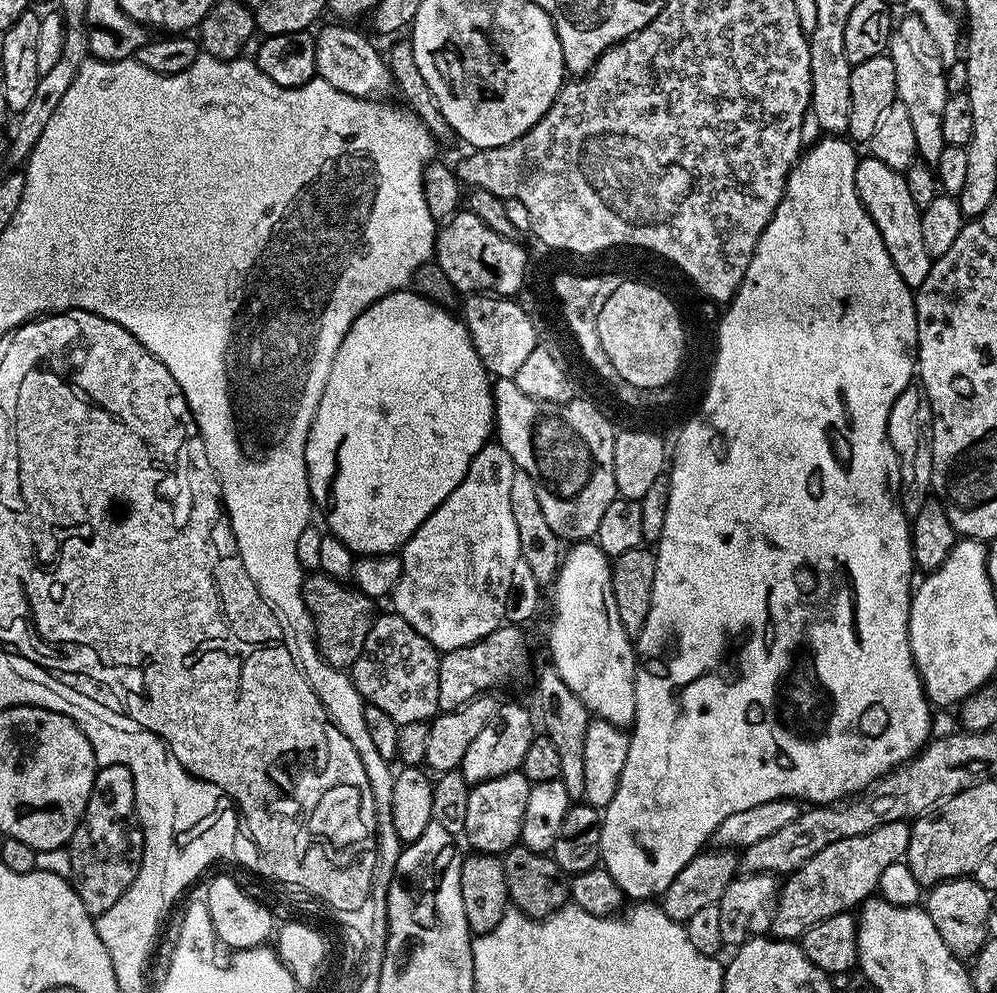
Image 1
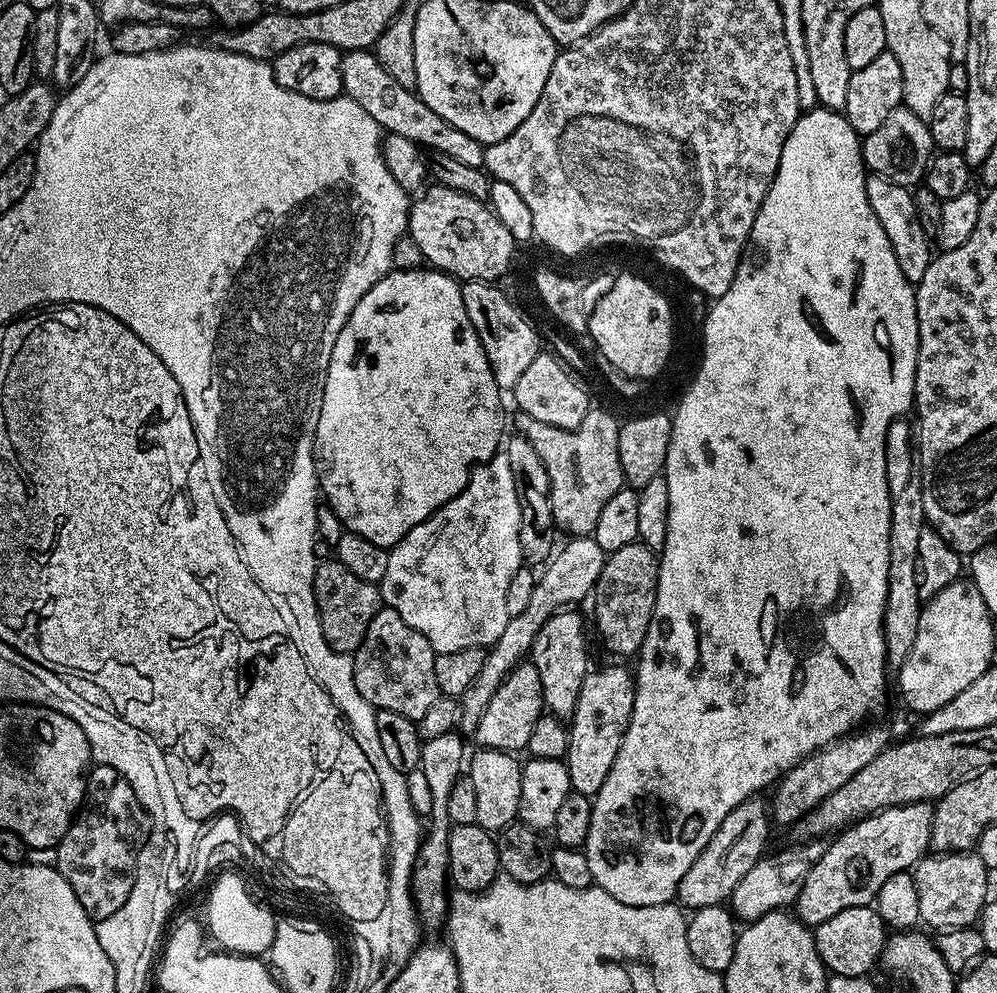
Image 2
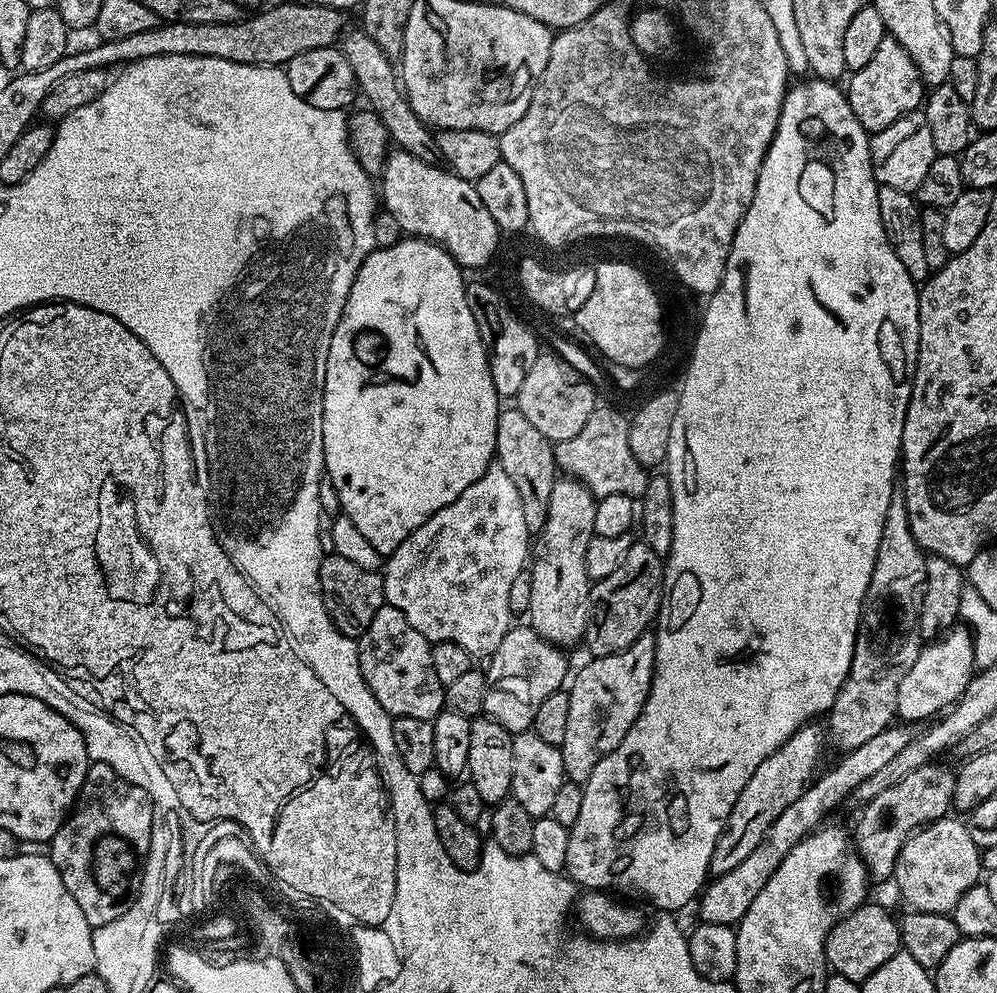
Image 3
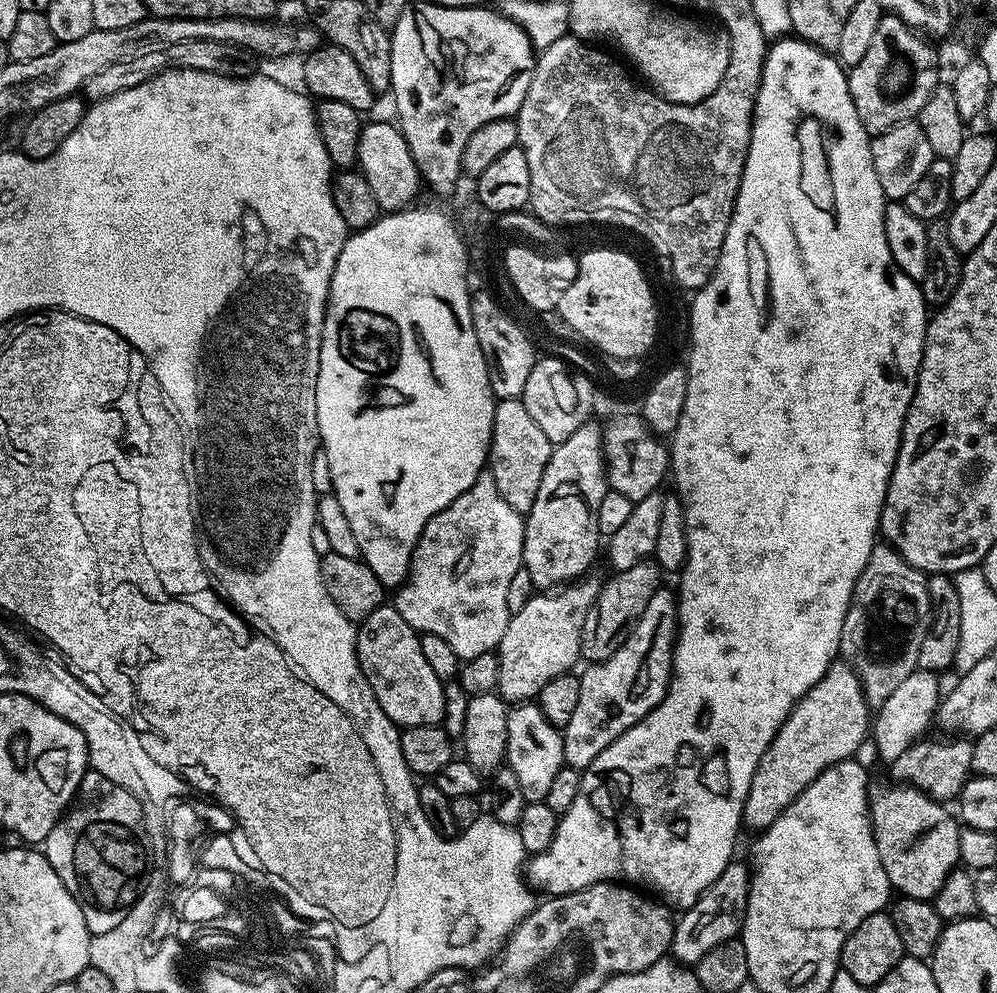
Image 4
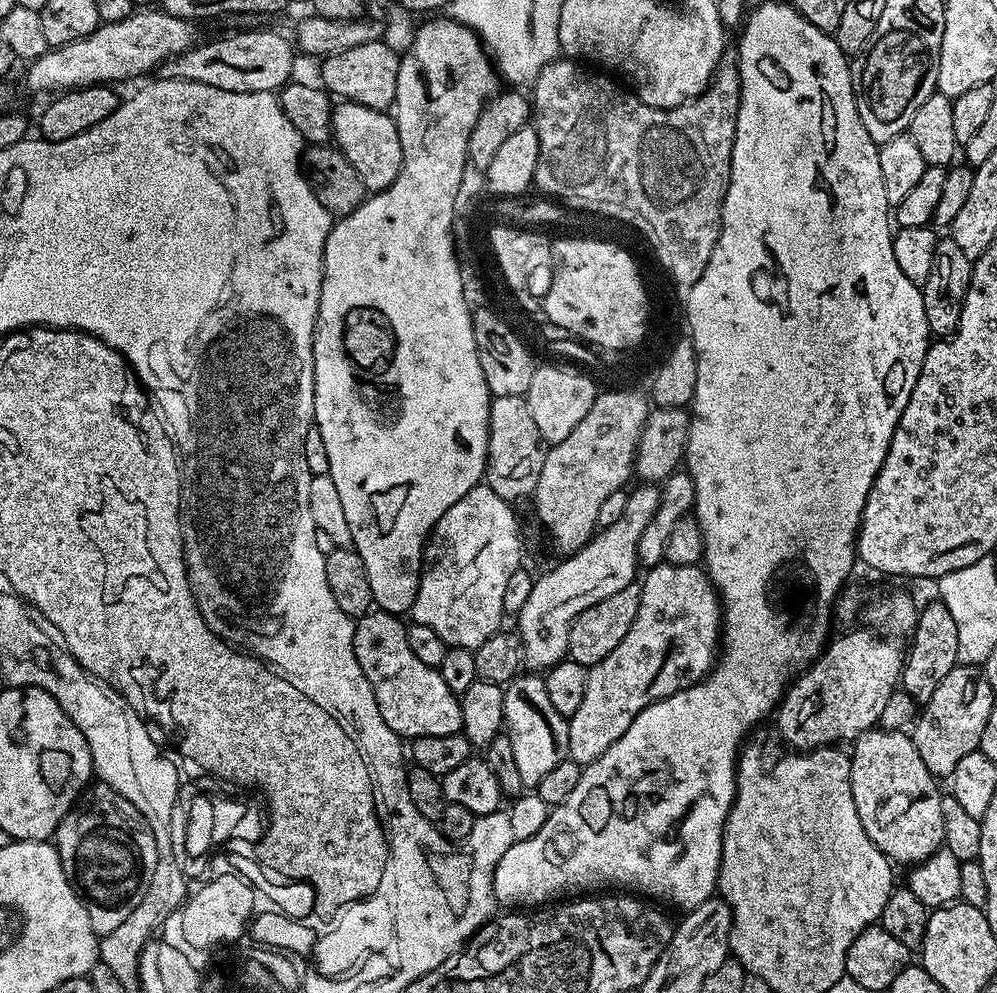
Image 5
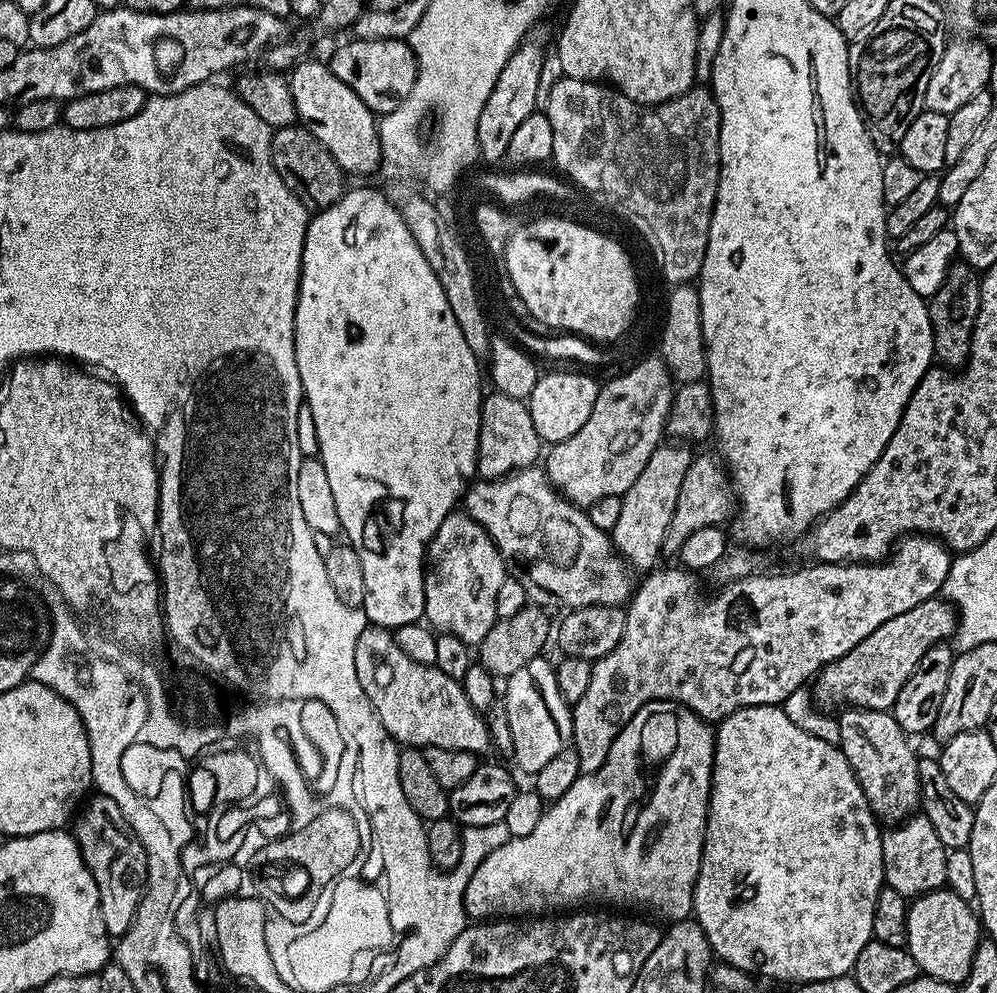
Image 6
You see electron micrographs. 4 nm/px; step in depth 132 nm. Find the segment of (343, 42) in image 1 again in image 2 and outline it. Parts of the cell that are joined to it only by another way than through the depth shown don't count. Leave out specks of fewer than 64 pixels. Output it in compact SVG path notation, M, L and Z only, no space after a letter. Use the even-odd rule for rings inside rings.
M375 51L346 52L341 55L340 61L343 95L358 102L358 106L362 106L362 110L366 110L366 114L370 114L370 118L374 118L385 133L410 138L410 142L419 144L421 148L447 154L466 166L484 168L485 145L458 130L458 126L450 126L450 122L446 122L442 114L434 114L434 110L430 110L430 106L426 106L426 102L413 89L401 86L393 76L386 74L386 66L378 62Z

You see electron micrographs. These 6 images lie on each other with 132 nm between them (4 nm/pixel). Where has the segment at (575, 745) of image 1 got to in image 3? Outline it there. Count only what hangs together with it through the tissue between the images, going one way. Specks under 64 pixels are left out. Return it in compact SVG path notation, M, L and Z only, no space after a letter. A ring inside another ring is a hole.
M575 478L557 479L554 490L550 490L550 510L546 510L546 522L542 530L535 533L534 547L530 552L530 606L526 613L527 623L544 640L549 640L561 650L579 645L584 638L588 621L588 567L586 550L594 535L594 510L597 497L586 485Z

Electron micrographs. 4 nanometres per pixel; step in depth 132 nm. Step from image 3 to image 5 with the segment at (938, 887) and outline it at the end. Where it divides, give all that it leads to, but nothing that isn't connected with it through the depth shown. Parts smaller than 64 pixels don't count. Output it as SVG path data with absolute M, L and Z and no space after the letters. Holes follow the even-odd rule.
M877 726L871 732L863 732L851 745L850 759L850 786L858 818L862 818L862 830L870 834L870 842L889 861L905 866L921 864L944 847L944 796L936 785L937 777L926 770L926 762L922 762L922 754L918 754L918 746L914 746L907 731Z

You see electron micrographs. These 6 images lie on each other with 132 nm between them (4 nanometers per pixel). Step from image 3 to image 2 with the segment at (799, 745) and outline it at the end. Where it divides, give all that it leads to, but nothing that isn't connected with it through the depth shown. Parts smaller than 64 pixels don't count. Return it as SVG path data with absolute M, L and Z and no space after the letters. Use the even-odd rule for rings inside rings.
M753 798L734 806L734 810L730 810L730 814L722 818L722 826L718 826L714 838L706 842L702 854L698 854L690 870L682 874L682 882L678 882L676 900L688 910L728 902L738 882L765 855L768 824L770 825L770 808L765 801L763 804L760 798Z

